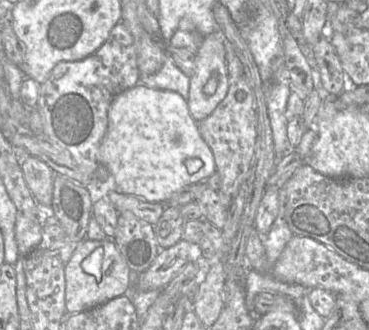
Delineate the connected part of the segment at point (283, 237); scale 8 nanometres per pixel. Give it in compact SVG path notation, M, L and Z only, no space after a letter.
M284 188L279 191L279 213L267 235L259 235L266 250L268 268L271 270L286 244L294 236L285 219L286 197Z

